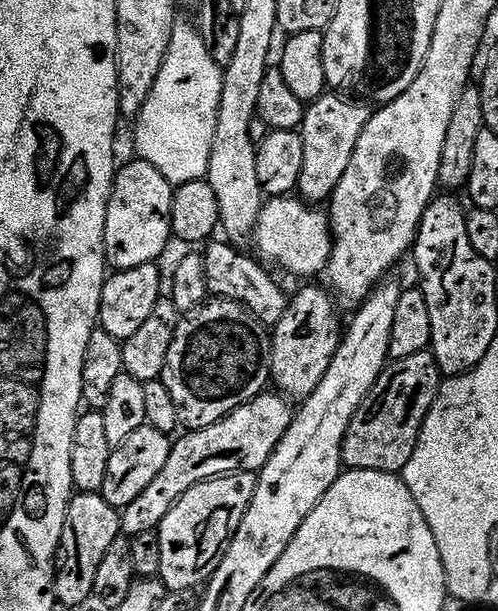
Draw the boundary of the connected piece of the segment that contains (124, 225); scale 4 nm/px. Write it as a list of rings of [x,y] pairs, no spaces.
[[[132,159],[132,164],[127,164],[118,169],[115,174],[115,185],[111,187],[111,197],[107,207],[107,221],[105,222],[105,250],[107,262],[112,269],[124,272],[133,270],[136,264],[153,264],[160,258],[159,255],[167,248],[167,243],[172,243],[171,211],[175,201],[175,188],[148,160]]]

